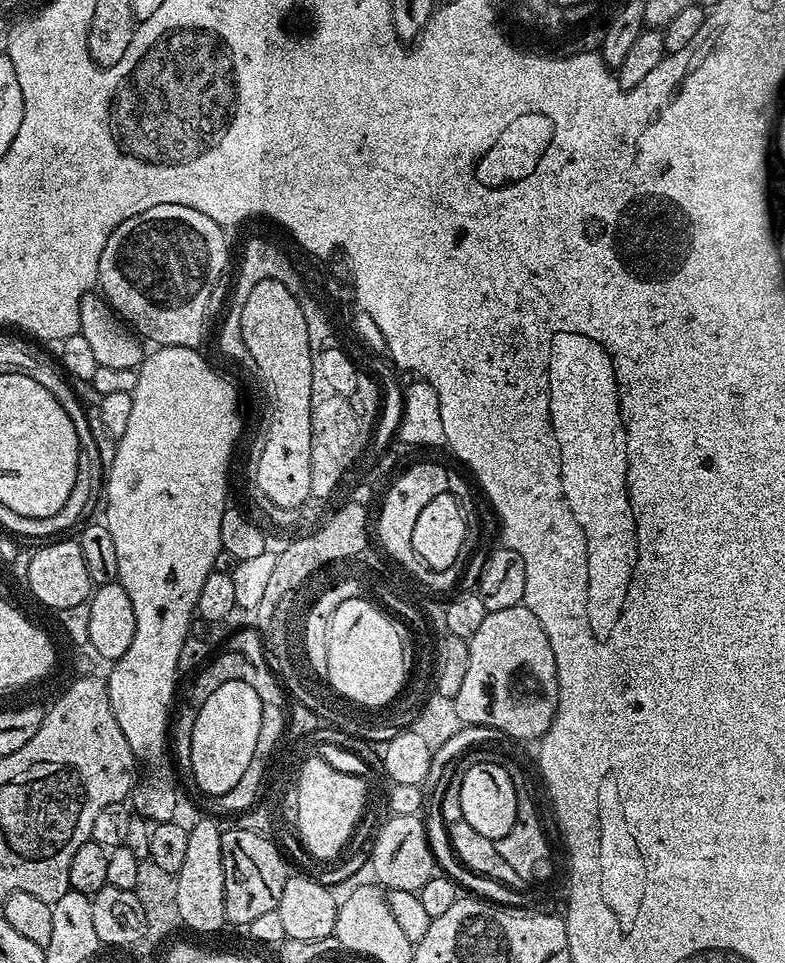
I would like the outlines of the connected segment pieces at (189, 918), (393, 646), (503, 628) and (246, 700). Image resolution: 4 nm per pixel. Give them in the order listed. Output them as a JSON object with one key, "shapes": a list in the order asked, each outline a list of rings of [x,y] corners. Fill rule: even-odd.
{"shapes":[[[[202,818],[198,826],[190,829],[186,838],[186,858],[175,873],[179,923],[196,932],[216,932],[225,927],[224,875],[222,874],[222,828],[214,821]]],[[[359,595],[342,602],[326,623],[328,645],[322,650],[328,659],[328,681],[337,697],[367,709],[382,709],[406,683],[404,640],[396,629],[397,621],[379,603]]],[[[523,603],[515,604],[506,610],[486,612],[482,626],[467,642],[470,666],[466,666],[466,678],[462,678],[462,687],[454,698],[461,725],[477,724],[480,728],[505,732],[516,740],[539,741],[550,730],[550,722],[554,722],[554,714],[558,710],[558,674],[554,666],[554,650],[550,650],[550,638],[546,638],[542,622],[538,622],[538,618],[534,618]]],[[[225,682],[199,704],[192,738],[184,738],[184,728],[170,728],[170,752],[180,752],[175,767],[184,768],[192,759],[192,776],[208,796],[220,796],[224,812],[244,812],[257,799],[248,788],[262,788],[266,774],[260,771],[260,760],[269,763],[272,750],[281,743],[276,732],[284,733],[285,717],[274,706],[260,701],[258,690],[244,682]],[[247,770],[248,776],[244,773]],[[244,781],[244,784],[241,783]],[[240,782],[240,792],[232,791]]]]}

